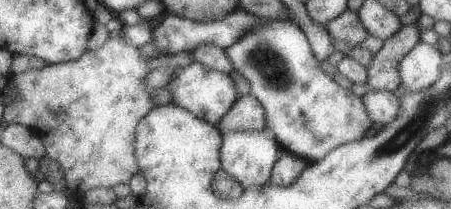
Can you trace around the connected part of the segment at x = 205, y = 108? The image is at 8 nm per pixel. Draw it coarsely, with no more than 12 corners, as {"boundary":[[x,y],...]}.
{"boundary":[[175,68],[171,103],[215,126],[237,100],[229,75]]}

